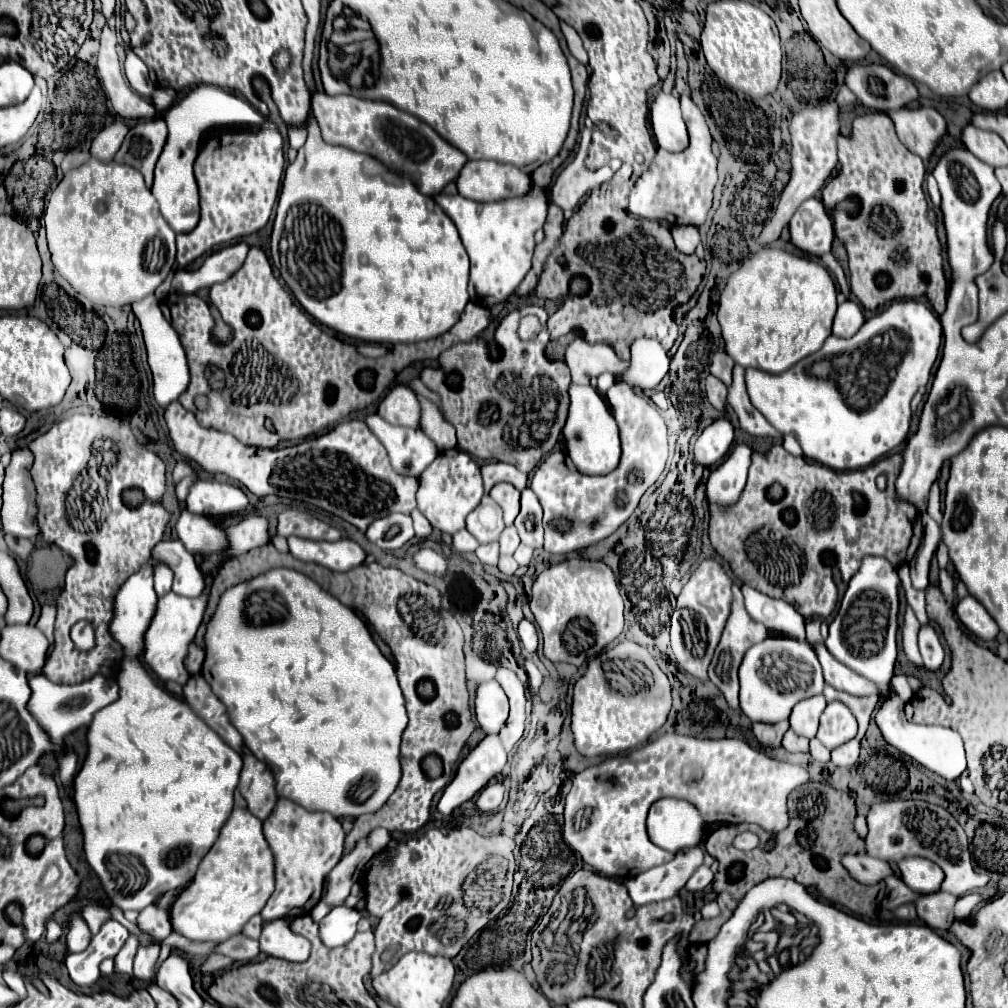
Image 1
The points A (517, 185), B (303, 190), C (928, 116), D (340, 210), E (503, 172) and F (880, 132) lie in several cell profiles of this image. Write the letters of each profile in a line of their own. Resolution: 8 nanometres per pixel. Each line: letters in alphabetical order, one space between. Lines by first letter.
A E
B D
C
F

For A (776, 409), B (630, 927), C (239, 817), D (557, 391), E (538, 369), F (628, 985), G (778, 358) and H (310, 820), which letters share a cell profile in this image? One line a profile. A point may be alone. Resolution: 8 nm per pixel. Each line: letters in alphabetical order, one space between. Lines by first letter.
A
B F
C
D E
G
H

